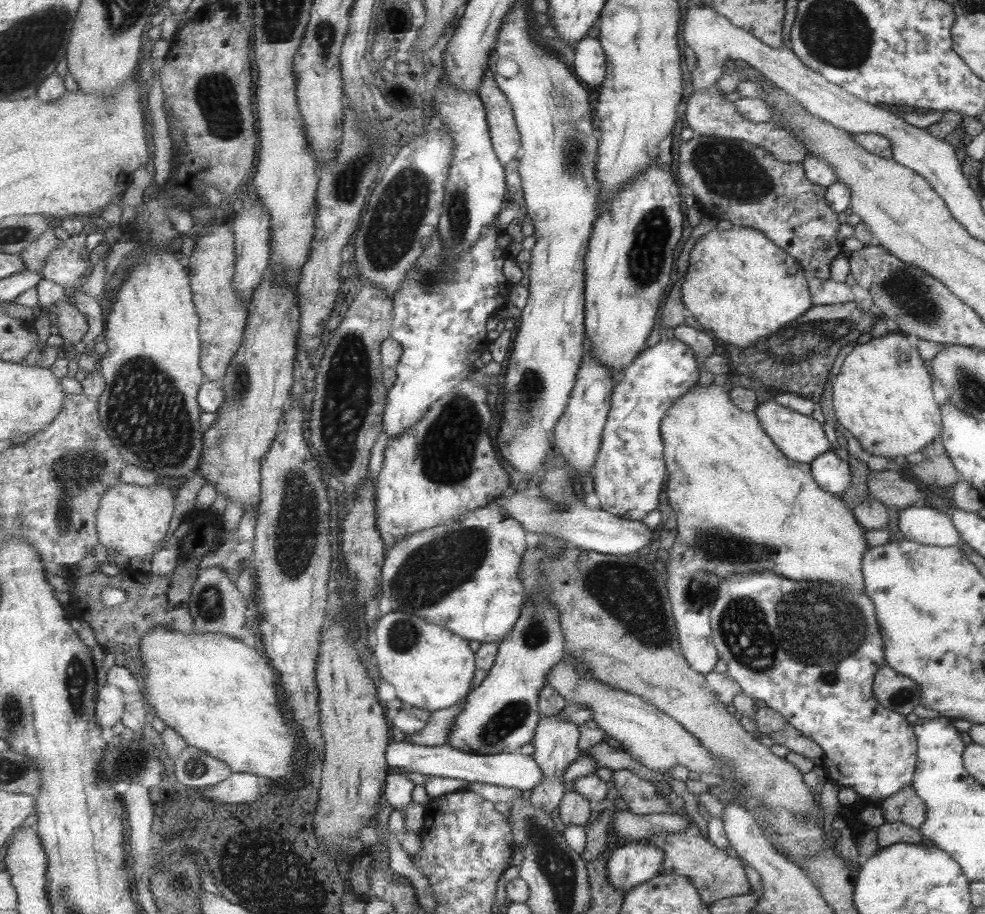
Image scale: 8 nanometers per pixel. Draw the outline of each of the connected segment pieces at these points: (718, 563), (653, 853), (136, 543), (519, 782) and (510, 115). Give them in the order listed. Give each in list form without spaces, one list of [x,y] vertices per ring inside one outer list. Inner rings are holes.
[[[712,383],[707,386],[695,385],[689,392],[683,393],[660,421],[660,434],[664,443],[663,457],[668,467],[665,496],[676,518],[676,537],[671,547],[661,553],[667,554],[667,562],[661,572],[668,580],[668,598],[676,631],[680,635],[681,652],[684,652],[688,665],[694,671],[711,673],[715,662],[720,659],[715,644],[707,640],[710,624],[705,618],[710,610],[703,610],[703,606],[689,606],[691,584],[704,582],[699,576],[703,572],[723,579],[731,575],[773,570],[775,574],[781,574],[787,579],[813,580],[843,586],[847,594],[864,592],[861,568],[863,554],[869,547],[862,535],[864,527],[856,521],[853,510],[839,497],[821,490],[812,477],[808,463],[789,459],[768,437],[756,414],[742,411],[721,386]]]
[[[630,841],[627,845],[617,848],[609,855],[608,878],[617,890],[625,894],[639,886],[642,882],[655,877],[664,862],[665,852],[657,846],[651,846],[648,841]]]
[[[119,483],[112,486],[99,500],[97,508],[97,535],[99,544],[108,549],[107,556],[115,552],[133,558],[154,554],[155,547],[163,542],[172,531],[172,520],[176,509],[175,492],[169,486],[155,483],[149,486]]]
[[[409,740],[391,741],[387,750],[389,768],[402,768],[405,772],[420,772],[441,778],[459,778],[468,782],[494,784],[507,788],[533,790],[541,781],[543,772],[539,763],[523,752],[477,755],[453,748],[449,744],[441,746],[423,746]]]
[[[494,77],[484,79],[479,95],[487,107],[494,149],[500,162],[506,166],[516,159],[517,150],[522,146],[512,103]]]

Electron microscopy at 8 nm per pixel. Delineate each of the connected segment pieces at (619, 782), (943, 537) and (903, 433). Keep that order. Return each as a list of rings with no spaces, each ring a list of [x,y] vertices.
[[[631,770],[614,771],[613,783],[619,796],[628,804],[628,809],[638,815],[677,813],[668,806],[672,797],[659,796],[656,786],[641,780]]]
[[[920,504],[898,509],[897,526],[903,538],[925,546],[958,546],[963,543],[948,512]]]
[[[890,330],[886,335],[873,337],[849,351],[831,383],[831,408],[838,424],[859,442],[865,456],[884,456],[901,462],[925,449],[942,428],[942,418],[939,418],[939,410],[931,398],[929,382],[927,368],[917,356],[917,350],[911,348],[903,336]]]

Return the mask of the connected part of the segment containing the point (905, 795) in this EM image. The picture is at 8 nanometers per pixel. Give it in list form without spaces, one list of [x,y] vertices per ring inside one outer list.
[[[910,786],[878,803],[885,823],[903,822],[915,829],[923,824],[926,806]]]

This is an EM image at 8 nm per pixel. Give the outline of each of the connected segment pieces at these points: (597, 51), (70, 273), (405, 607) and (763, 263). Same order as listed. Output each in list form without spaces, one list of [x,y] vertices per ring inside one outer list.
[[[585,37],[576,44],[572,68],[588,87],[603,86],[608,74],[608,58],[599,37]]]
[[[87,227],[85,231],[86,233],[81,234],[81,236],[73,236],[69,240],[65,240],[63,248],[53,251],[41,270],[45,279],[66,286],[68,292],[83,286],[87,279],[87,277],[79,279],[79,276],[83,276],[83,272],[87,270],[87,266],[90,266],[90,264],[87,264],[85,256],[82,255],[90,227]]]
[[[493,501],[466,514],[451,526],[436,526],[410,534],[387,549],[381,580],[382,594],[391,602],[394,612],[413,614],[429,623],[449,627],[449,630],[469,641],[501,645],[520,621],[526,601],[520,566],[529,544],[530,535],[524,523]]]
[[[742,228],[739,231],[728,229],[711,230],[697,240],[690,251],[690,257],[680,288],[682,303],[691,316],[701,324],[706,332],[721,342],[737,348],[752,347],[759,338],[765,338],[785,324],[795,321],[812,307],[807,275],[800,263],[759,230]]]

